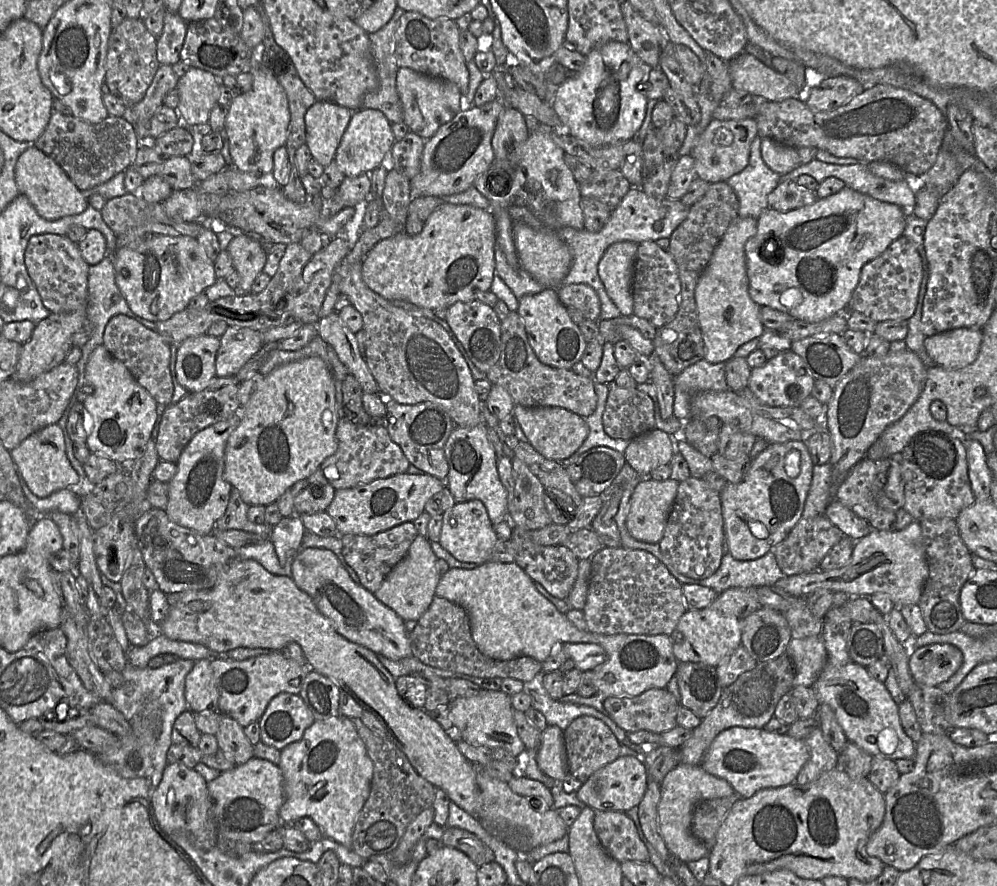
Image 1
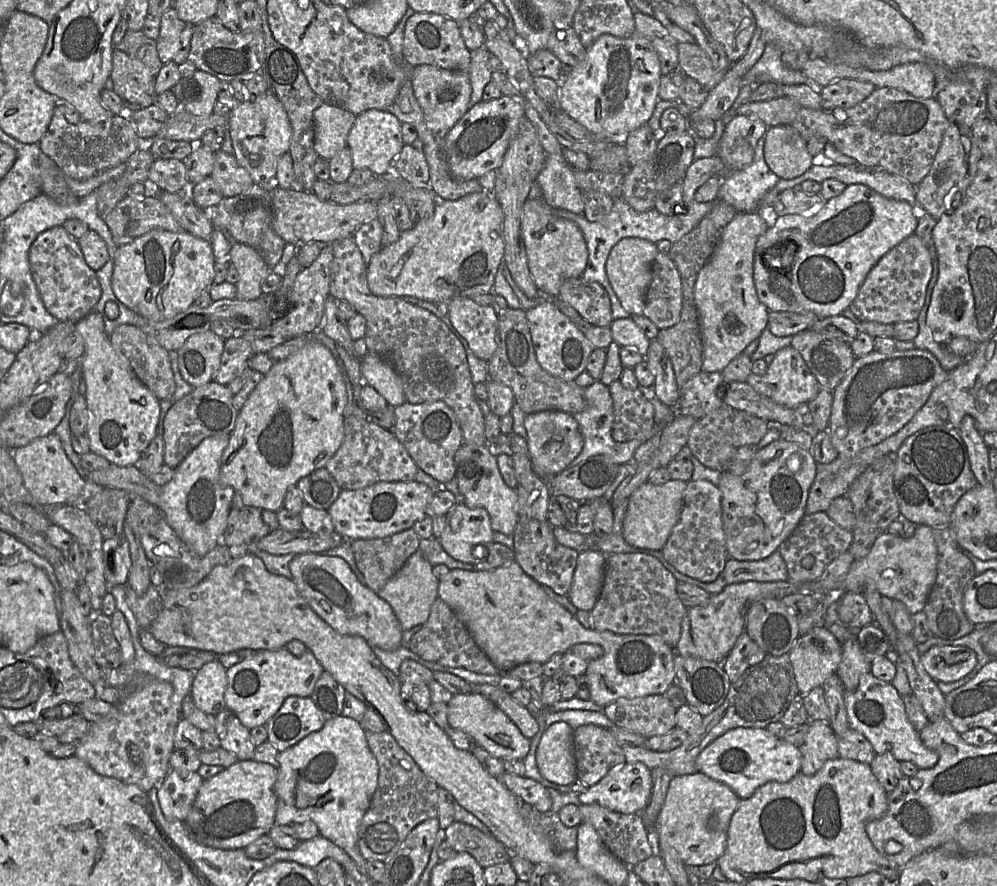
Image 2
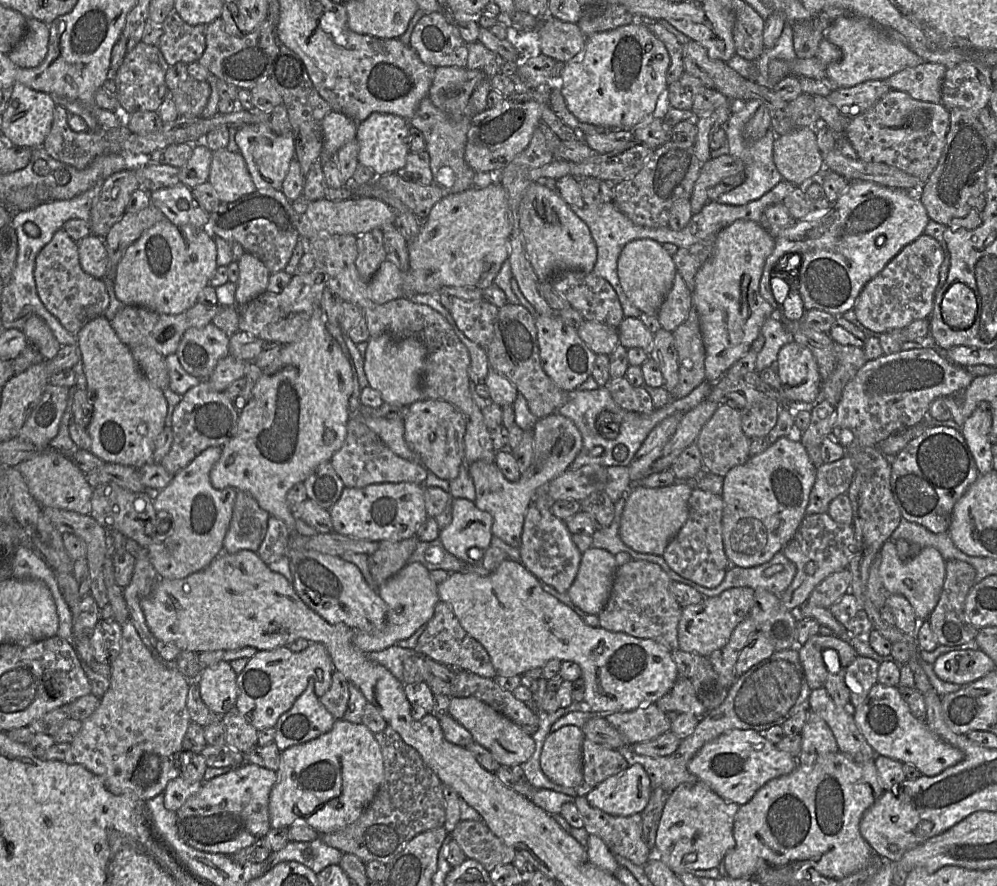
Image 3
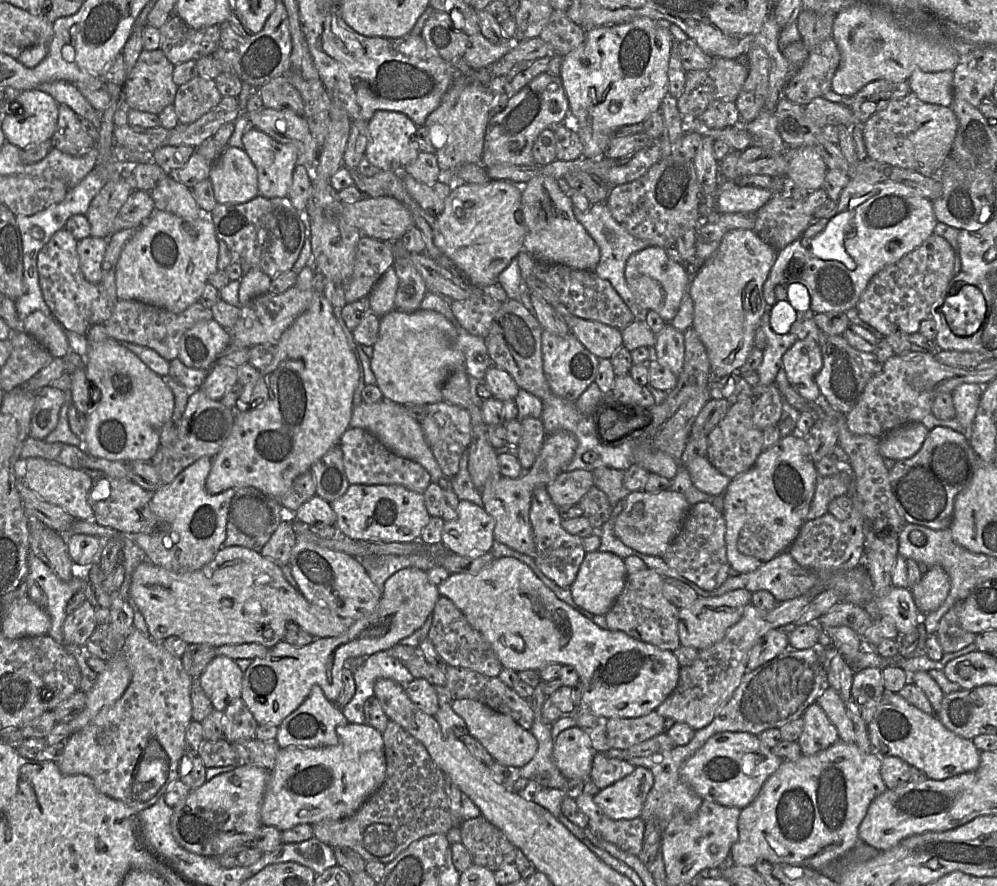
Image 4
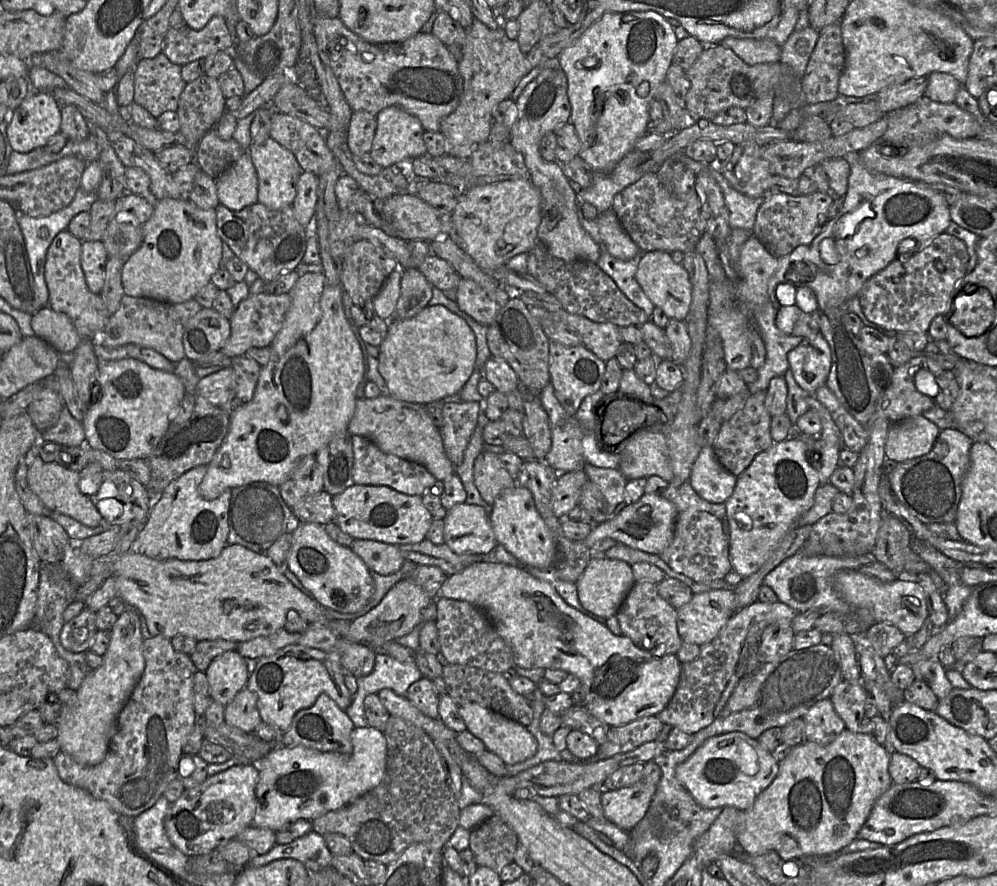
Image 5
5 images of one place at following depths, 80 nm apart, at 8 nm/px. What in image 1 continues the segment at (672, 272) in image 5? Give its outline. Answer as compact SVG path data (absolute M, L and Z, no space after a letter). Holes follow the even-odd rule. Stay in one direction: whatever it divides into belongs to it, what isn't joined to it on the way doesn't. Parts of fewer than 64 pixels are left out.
M633 241L611 244L598 265L605 291L623 316L634 315L632 282L638 244Z

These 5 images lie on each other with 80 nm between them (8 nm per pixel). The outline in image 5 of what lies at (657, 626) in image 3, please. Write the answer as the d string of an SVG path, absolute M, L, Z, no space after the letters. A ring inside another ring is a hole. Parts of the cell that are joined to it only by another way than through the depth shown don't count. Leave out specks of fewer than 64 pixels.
M636 582L615 617L622 634L630 638L637 647L656 656L676 655L683 643L677 628L678 611L659 595L657 586L654 583Z

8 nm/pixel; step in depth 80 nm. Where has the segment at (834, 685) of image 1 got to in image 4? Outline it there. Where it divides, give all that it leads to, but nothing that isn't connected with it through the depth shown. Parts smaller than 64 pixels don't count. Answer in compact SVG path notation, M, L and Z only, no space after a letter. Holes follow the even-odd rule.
M885 690L872 718L866 722L873 752L879 756L896 756L925 772L928 778L945 780L975 771L981 751L970 739L947 729L937 715L926 714L908 703L899 693Z

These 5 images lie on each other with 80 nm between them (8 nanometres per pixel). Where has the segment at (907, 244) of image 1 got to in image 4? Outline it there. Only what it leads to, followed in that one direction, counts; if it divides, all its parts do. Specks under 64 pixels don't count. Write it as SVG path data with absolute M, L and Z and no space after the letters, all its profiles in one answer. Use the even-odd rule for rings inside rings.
M933 234L918 248L884 268L870 280L856 305L859 317L883 335L917 333L921 322L933 319L934 313L942 308L948 284L959 270L960 261L955 249L943 237Z

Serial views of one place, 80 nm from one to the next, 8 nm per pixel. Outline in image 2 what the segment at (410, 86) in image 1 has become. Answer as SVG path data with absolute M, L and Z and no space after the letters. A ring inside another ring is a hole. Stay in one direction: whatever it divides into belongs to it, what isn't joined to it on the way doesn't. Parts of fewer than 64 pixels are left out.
M419 65L408 68L406 79L420 105L429 130L444 135L466 113L471 105L471 84L468 73L447 70L434 65Z

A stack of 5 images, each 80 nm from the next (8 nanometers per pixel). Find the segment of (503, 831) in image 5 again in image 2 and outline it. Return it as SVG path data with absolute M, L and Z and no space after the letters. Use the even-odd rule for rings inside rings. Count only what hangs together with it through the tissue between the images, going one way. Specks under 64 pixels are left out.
M453 822L445 830L445 841L457 852L470 854L484 869L509 862L511 852L493 835L461 822Z

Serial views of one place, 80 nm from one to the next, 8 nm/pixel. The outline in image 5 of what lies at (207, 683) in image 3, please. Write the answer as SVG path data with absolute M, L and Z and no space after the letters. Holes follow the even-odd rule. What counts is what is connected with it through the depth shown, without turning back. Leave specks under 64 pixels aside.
M227 651L216 657L205 672L212 700L227 706L246 688L249 672L245 658L237 651Z

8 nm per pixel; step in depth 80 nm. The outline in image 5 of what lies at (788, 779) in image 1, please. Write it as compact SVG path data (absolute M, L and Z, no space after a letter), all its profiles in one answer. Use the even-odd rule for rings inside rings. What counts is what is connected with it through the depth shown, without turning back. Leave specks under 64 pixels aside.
M729 732L709 738L676 768L678 781L693 799L707 809L733 807L747 811L759 794L776 778L779 763L757 739L742 732Z

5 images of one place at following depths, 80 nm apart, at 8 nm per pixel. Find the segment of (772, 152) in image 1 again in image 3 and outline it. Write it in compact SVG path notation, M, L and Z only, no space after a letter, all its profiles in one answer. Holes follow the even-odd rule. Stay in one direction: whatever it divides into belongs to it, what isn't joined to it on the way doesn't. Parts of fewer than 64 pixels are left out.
M796 127L792 132L778 136L773 146L773 160L784 180L801 186L825 167L824 156L817 145L814 128Z

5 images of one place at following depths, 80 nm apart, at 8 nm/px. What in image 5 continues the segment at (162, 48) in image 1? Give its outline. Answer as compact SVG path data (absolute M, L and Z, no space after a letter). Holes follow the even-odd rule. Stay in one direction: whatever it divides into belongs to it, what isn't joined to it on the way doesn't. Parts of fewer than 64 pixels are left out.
M224 16L213 17L201 30L193 30L187 25L180 28L170 27L163 36L163 53L168 59L179 66L205 59L218 51L233 52L234 42L230 35Z

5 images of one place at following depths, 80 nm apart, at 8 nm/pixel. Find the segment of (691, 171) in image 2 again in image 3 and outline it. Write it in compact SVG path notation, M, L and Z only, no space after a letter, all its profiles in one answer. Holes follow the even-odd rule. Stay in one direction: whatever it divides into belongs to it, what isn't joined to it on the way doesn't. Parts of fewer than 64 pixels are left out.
M732 155L712 157L701 165L700 174L695 182L690 205L693 214L699 213L710 202L708 191L726 178L744 172L744 162Z

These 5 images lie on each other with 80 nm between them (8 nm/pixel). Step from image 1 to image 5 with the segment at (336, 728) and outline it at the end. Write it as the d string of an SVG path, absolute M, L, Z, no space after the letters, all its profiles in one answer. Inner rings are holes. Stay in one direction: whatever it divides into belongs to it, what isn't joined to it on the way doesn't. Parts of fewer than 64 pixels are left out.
M370 726L355 727L351 733L351 743L353 750L350 754L319 752L304 746L280 746L258 762L253 762L259 777L252 826L278 832L298 820L313 821L329 811L340 809L377 787L384 779L387 766L387 742L384 734Z

